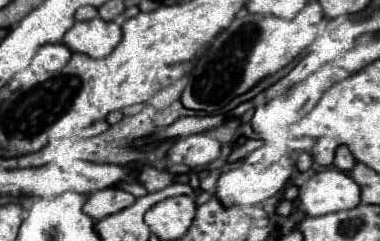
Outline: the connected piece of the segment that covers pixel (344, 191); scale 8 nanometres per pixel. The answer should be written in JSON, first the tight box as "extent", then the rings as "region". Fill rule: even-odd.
{"extent":[298,170,361,216],"region":[[[323,170],[301,188],[298,199],[300,210],[307,216],[325,216],[357,208],[361,204],[361,190],[347,172]]]}

